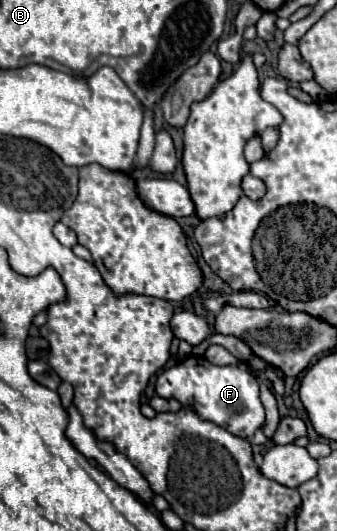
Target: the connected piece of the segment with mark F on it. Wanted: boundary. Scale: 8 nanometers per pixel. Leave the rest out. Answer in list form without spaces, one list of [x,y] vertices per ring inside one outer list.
[[[188,356],[180,364],[162,370],[156,378],[156,394],[166,400],[174,398],[182,406],[198,410],[204,420],[210,420],[242,438],[252,438],[264,424],[264,406],[260,402],[256,378],[238,366],[214,366],[204,356]]]

